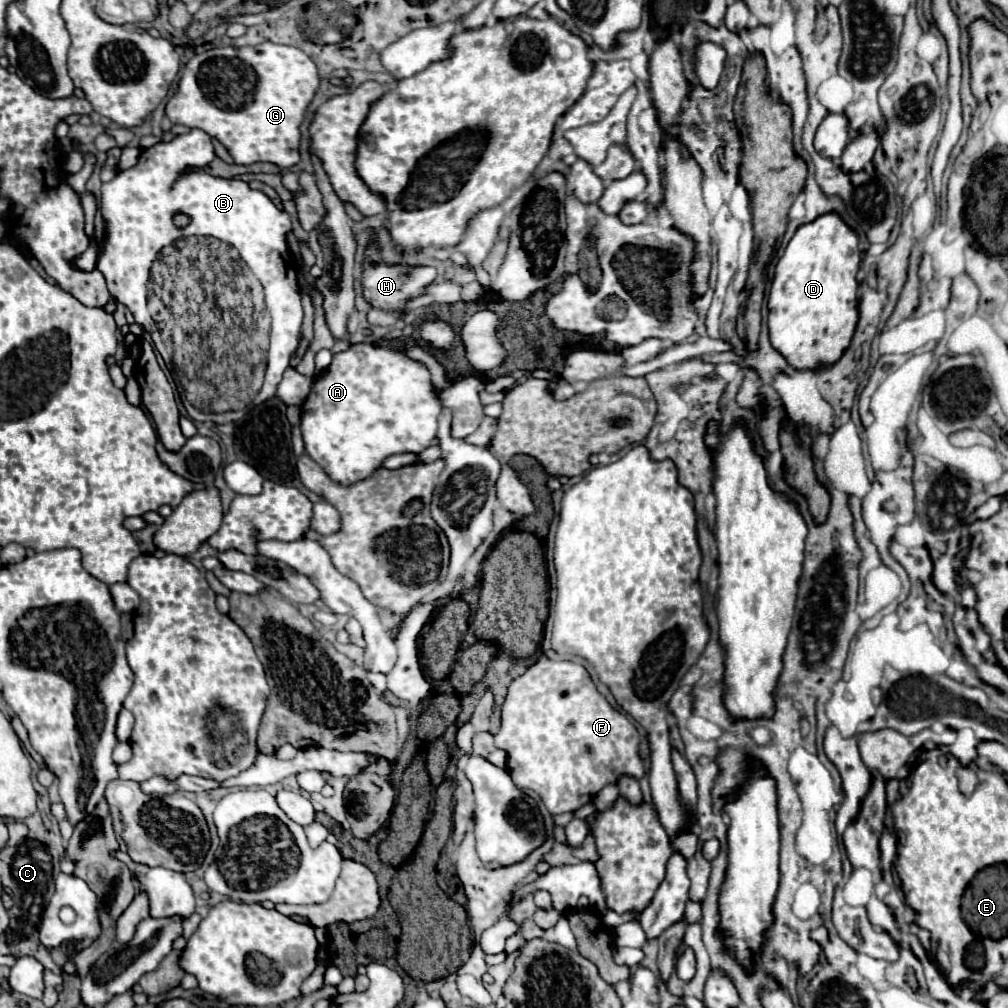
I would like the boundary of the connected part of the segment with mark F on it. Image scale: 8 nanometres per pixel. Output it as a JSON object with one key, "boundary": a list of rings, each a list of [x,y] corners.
{"boundary":[[[542,656],[522,676],[518,676],[510,684],[506,702],[502,704],[502,726],[494,736],[494,742],[498,748],[508,752],[506,766],[514,784],[518,788],[534,790],[550,814],[576,812],[592,802],[606,784],[618,784],[622,776],[632,776],[636,780],[644,776],[644,764],[638,756],[638,730],[598,694],[586,668],[574,662],[548,660]]]}

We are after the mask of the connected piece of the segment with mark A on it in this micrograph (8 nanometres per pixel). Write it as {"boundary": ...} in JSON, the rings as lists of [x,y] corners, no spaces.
{"boundary":[[[360,342],[334,354],[332,364],[316,374],[312,390],[302,404],[300,430],[306,454],[316,464],[322,466],[322,460],[336,460],[336,476],[372,476],[372,472],[380,466],[378,460],[386,460],[388,456],[402,452],[420,454],[428,448],[436,438],[436,418],[440,410],[440,398],[430,382],[430,372],[422,362],[388,346]]]}

